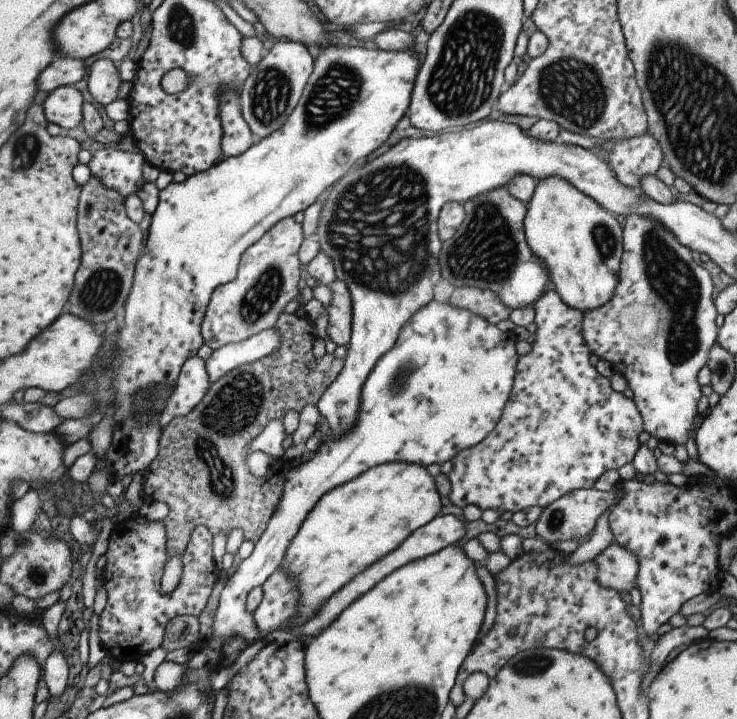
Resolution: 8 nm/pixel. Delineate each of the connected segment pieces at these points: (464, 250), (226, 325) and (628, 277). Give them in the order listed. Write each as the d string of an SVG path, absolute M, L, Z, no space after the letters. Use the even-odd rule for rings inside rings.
M506 186L495 187L473 198L461 200L464 217L451 238L441 242L439 268L441 278L454 288L477 287L492 290L510 309L532 305L541 293L551 287L549 273L536 256L532 255L524 239L523 217L526 206L517 200Z
M287 217L277 221L241 253L237 276L227 284L216 286L211 293L200 324L205 346L214 351L271 329L289 300L296 299L299 304L301 295L296 289L299 282L297 249L302 241L301 225Z
M629 213L625 215L622 228L622 253L612 297L607 303L582 314L581 334L587 348L598 360L609 362L614 372L619 372L625 379L632 392L632 401L641 415L644 436L669 443L671 448L675 442L685 443L693 417L699 415L695 410L701 396L697 372L708 359L708 348L716 340L714 320L717 312L711 300L711 290L713 287L707 270L693 260L691 251L681 246L668 229L648 217ZM637 298L651 302L659 314L659 330L655 328L649 340L629 340L625 332L617 332L617 320L626 320L626 304Z

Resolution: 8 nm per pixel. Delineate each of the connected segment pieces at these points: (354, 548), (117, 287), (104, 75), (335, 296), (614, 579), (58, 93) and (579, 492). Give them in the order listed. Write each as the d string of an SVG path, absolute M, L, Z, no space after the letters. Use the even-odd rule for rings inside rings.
M395 461L368 468L349 482L326 492L307 513L298 531L290 540L281 567L293 575L298 590L298 606L281 636L288 636L318 611L336 590L343 588L353 576L397 548L414 530L437 517L441 510L433 477L423 465Z
M93 175L80 187L75 221L80 263L63 312L88 321L97 328L103 327L121 313L132 283L134 266L142 249L143 234L139 226L126 215L124 200L117 191L105 188Z
M96 59L89 66L87 90L100 106L105 106L117 99L119 83L118 70L109 59Z
M333 280L330 284L331 301L327 308L328 338L336 346L346 346L350 339L352 319L351 301L348 288L343 281Z
M612 538L612 542L591 561L597 565L598 583L624 594L635 586L638 569L636 560L632 553L621 548Z
M73 86L54 88L48 92L41 105L44 120L69 130L82 120L82 102L81 94Z
M620 484L612 491L598 491L597 489L575 489L565 493L557 500L542 507L541 514L535 524L536 536L551 544L555 540L574 540L590 535L594 524L611 503L616 501L620 493Z

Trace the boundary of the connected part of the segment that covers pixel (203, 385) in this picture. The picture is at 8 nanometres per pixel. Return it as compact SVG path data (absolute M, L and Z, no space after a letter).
M196 356L184 360L166 400L164 418L185 416L204 397L209 384L204 360Z

